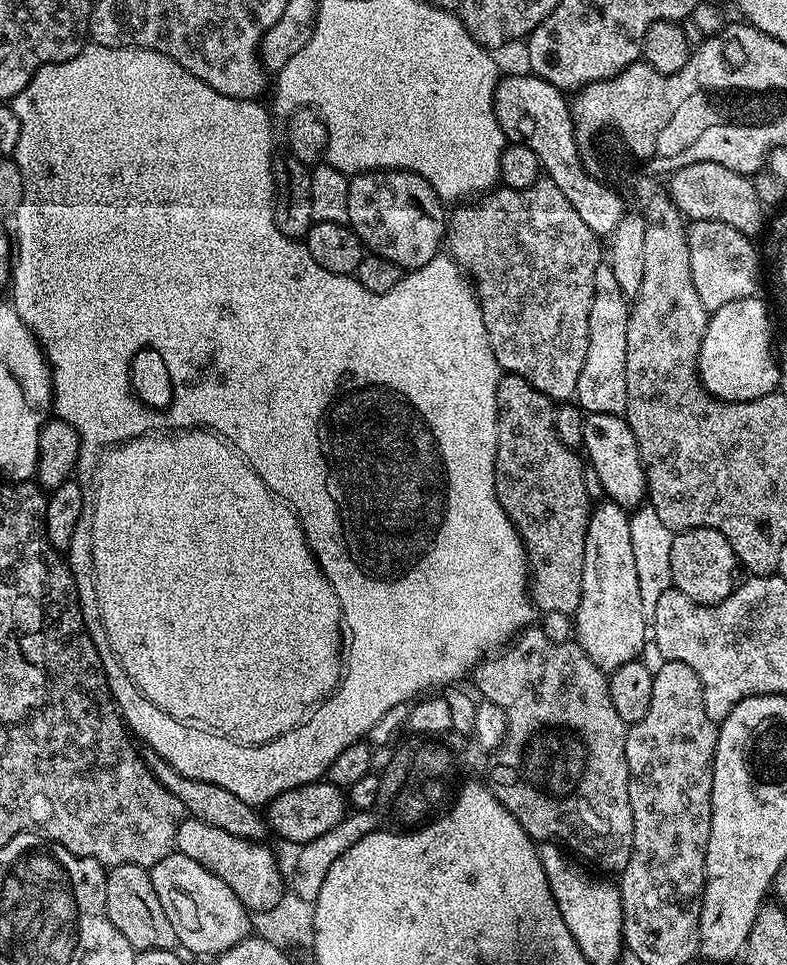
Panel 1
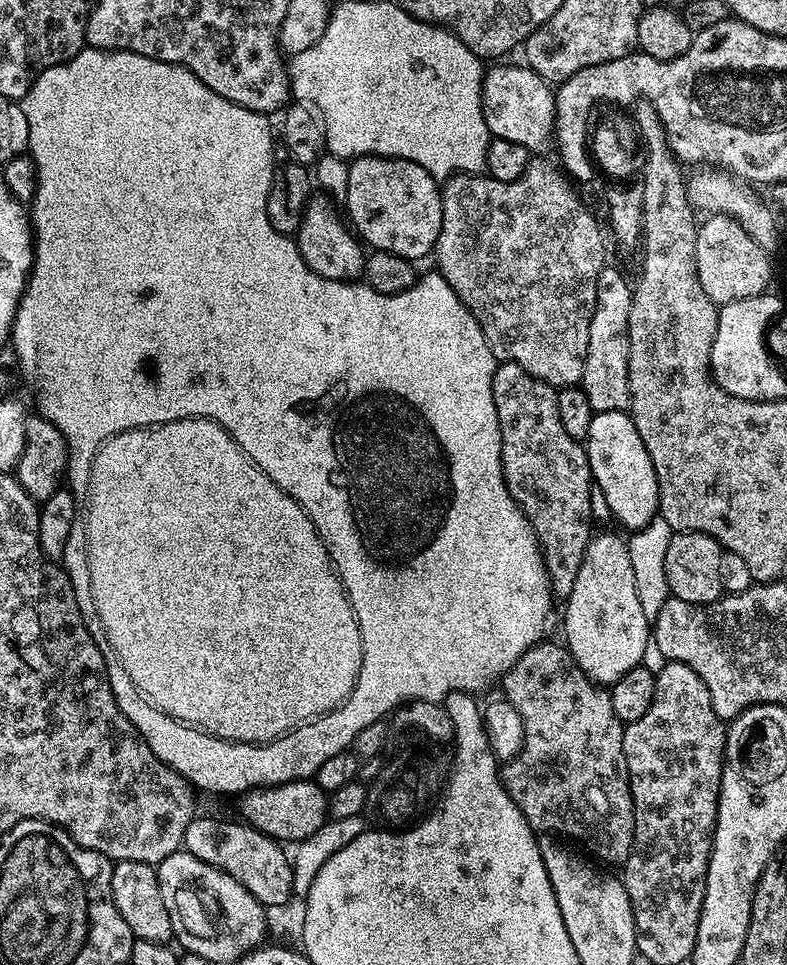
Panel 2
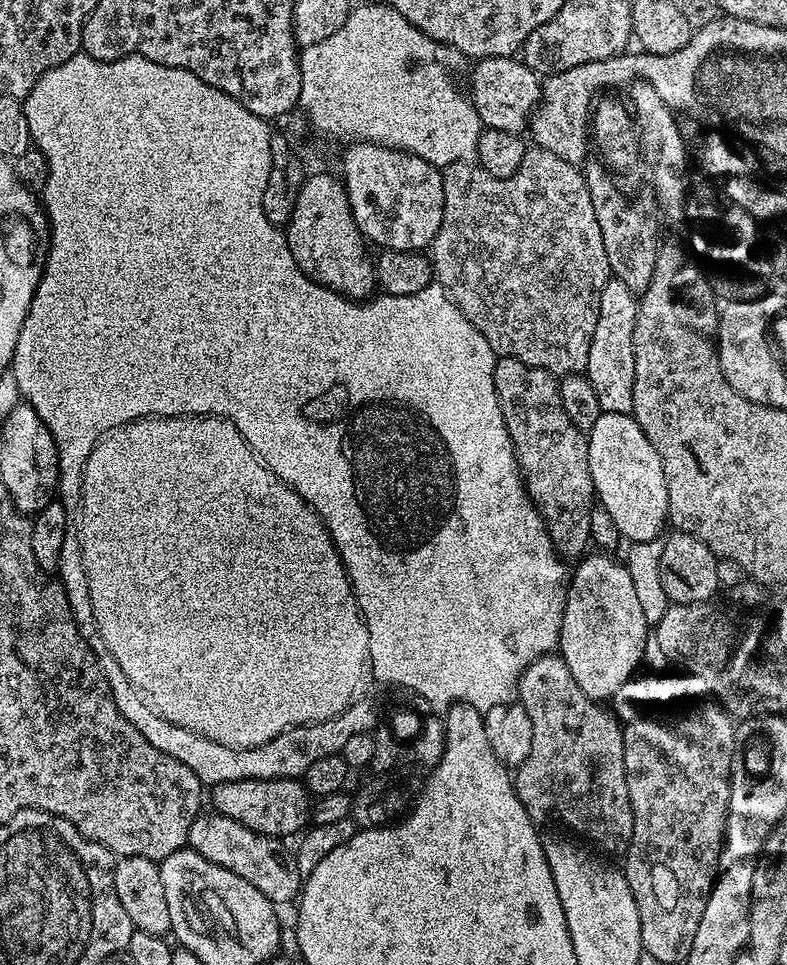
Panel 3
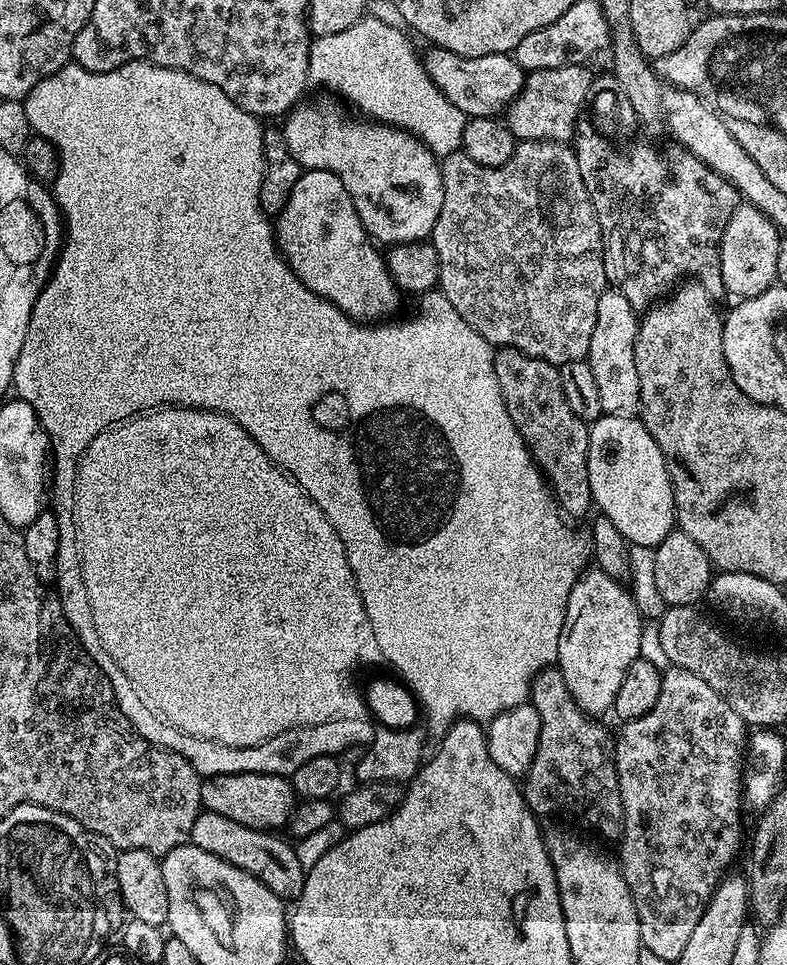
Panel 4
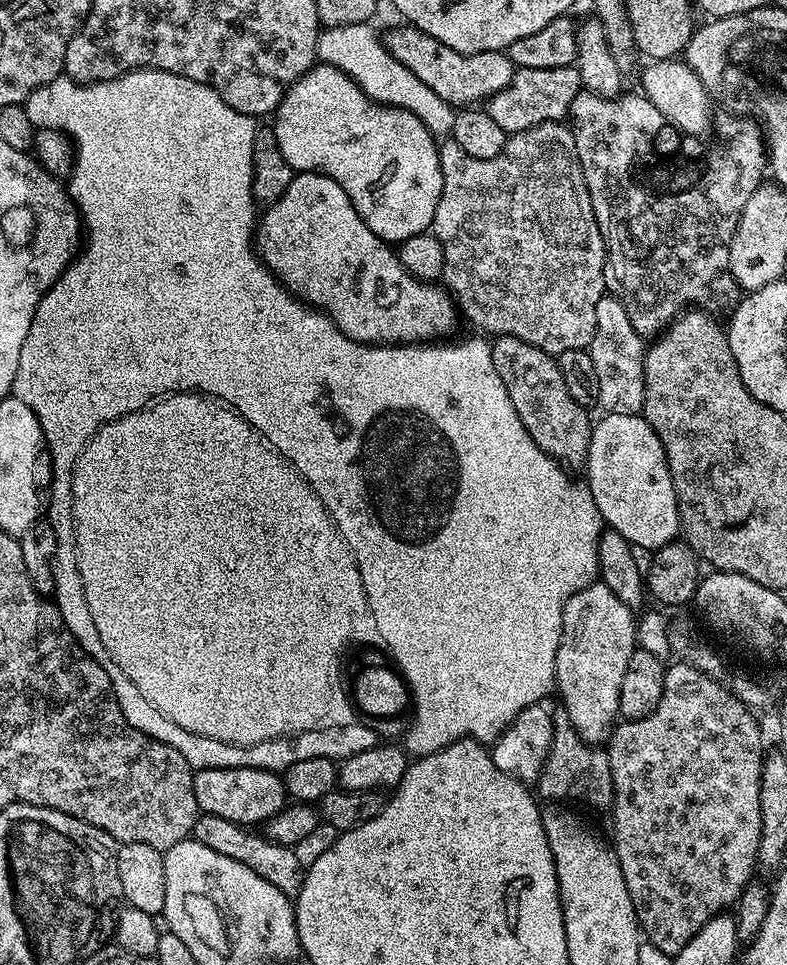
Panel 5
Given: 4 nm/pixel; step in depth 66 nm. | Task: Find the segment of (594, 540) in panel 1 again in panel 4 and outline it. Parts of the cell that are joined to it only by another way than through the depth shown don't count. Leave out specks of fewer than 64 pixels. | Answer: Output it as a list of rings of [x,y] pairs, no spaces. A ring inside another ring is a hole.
[[[588,570],[574,582],[574,590],[570,590],[568,609],[564,615],[562,634],[558,638],[556,664],[566,682],[566,690],[570,690],[574,702],[578,702],[580,709],[589,716],[600,718],[603,712],[613,711],[622,678],[626,678],[626,670],[630,670],[630,662],[641,659],[640,643],[644,640],[644,627],[645,621],[638,606],[634,606],[632,593],[621,581],[602,571]]]

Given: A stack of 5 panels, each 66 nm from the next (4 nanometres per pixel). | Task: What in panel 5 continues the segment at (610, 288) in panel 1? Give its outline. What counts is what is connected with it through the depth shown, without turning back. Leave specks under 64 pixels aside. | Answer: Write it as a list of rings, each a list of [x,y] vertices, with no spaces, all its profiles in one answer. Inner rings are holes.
[[[606,294],[598,302],[594,310],[596,329],[590,345],[594,358],[594,371],[598,377],[598,405],[605,413],[630,414],[639,416],[644,411],[644,353],[645,341],[636,333],[634,326],[630,326],[630,314],[626,314],[624,303],[611,294]]]

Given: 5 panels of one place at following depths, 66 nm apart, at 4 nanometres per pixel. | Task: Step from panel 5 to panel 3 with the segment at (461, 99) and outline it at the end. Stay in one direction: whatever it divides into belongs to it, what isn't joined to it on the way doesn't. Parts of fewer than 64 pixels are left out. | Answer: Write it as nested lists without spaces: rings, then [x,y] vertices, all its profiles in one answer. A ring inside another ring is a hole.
[[[495,56],[477,60],[471,66],[472,77],[468,80],[468,88],[466,84],[466,95],[474,110],[478,110],[481,125],[494,130],[523,133],[529,127],[532,112],[540,102],[541,77],[516,56]]]

